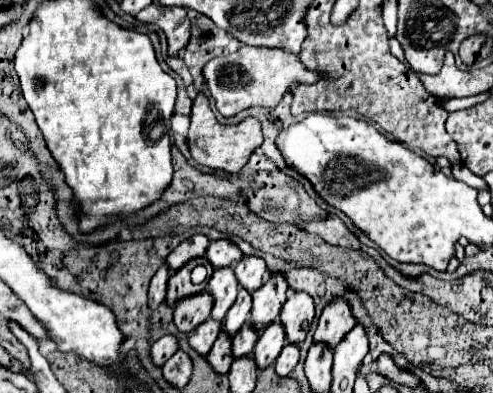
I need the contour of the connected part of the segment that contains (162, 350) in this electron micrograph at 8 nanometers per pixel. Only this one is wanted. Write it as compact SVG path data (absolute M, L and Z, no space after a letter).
M165 335L151 345L151 361L157 367L163 367L165 361L177 351L177 341L173 335Z

